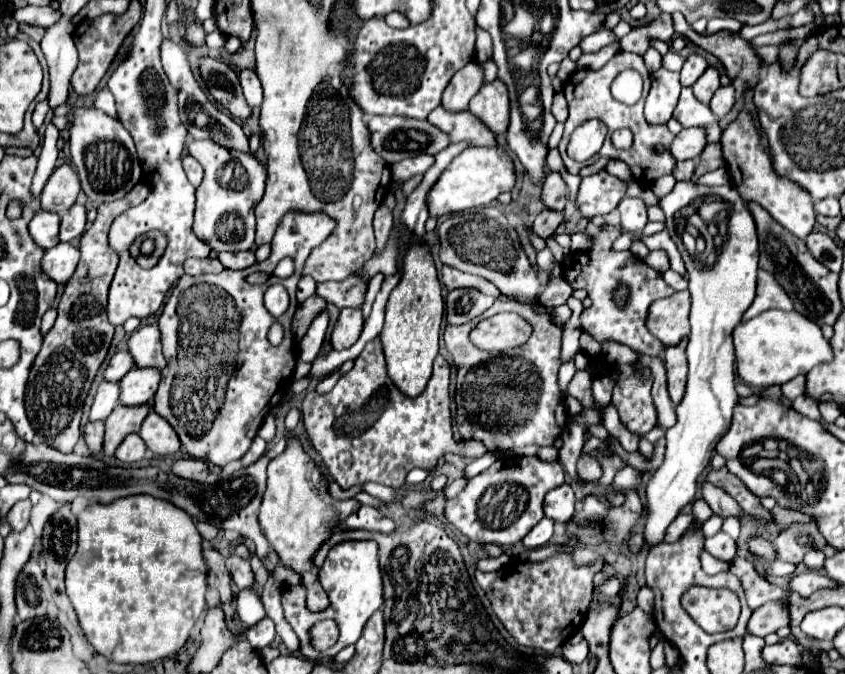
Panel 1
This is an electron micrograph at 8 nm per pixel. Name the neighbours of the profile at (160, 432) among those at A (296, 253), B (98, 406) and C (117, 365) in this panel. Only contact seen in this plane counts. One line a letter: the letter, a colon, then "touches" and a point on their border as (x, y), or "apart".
A: touches (172, 428)
B: apart
C: apart

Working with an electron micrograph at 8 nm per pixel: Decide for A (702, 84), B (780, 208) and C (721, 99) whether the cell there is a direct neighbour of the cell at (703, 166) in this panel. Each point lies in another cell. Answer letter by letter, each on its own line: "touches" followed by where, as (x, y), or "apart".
A: apart
B: touches (722, 154)
C: apart

